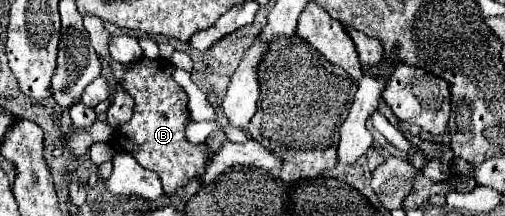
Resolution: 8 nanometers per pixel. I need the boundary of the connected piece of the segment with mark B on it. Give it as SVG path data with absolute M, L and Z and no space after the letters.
M84 18L84 26L90 34L92 46L98 50L100 56L106 56L112 64L114 74L122 76L122 86L138 100L132 118L118 128L118 150L132 154L142 166L156 172L162 180L164 192L174 194L176 190L184 188L192 180L202 180L202 170L206 170L206 162L210 162L210 154L214 154L206 142L192 144L186 138L186 126L192 122L188 110L188 96L186 92L174 82L174 66L170 60L136 60L130 70L124 70L122 64L112 62L108 54L108 40L110 34L104 30L100 18Z

